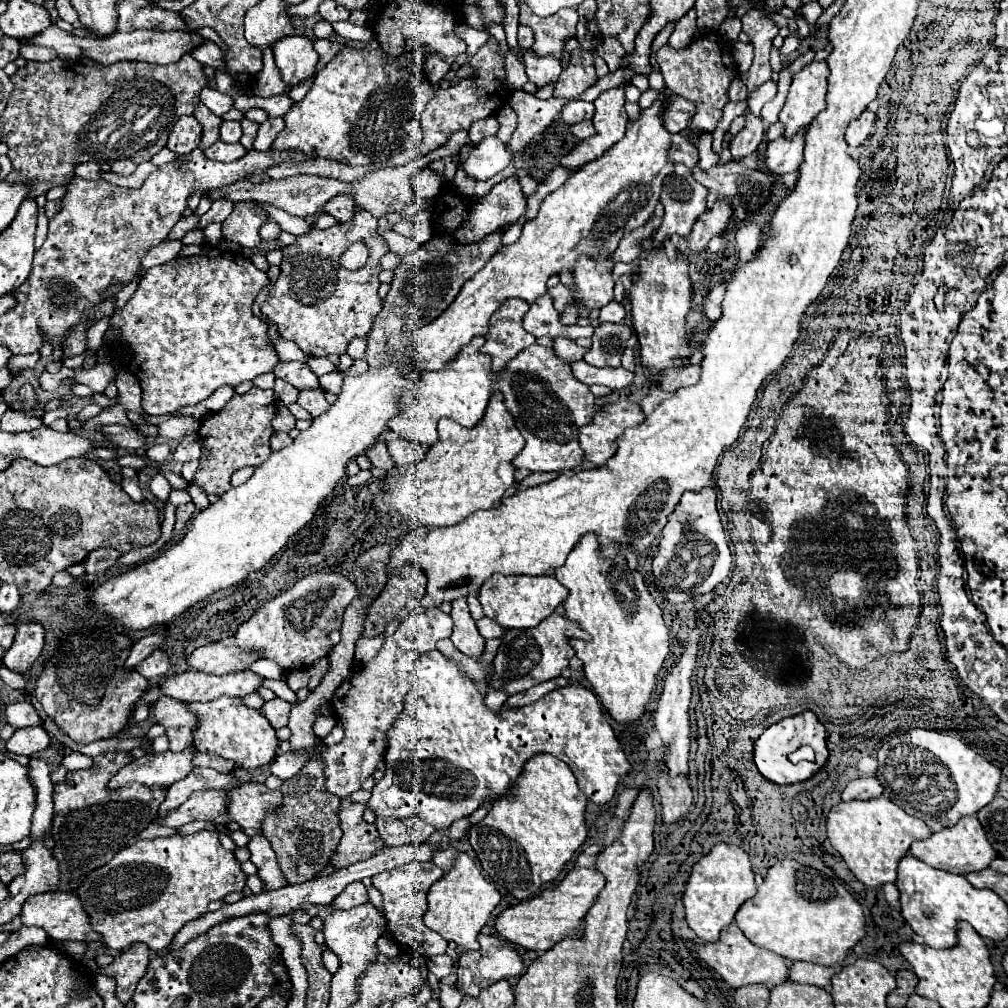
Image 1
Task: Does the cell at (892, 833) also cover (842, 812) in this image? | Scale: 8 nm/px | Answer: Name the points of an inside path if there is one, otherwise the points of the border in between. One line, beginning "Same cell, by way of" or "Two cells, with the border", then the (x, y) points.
Same cell, by way of (866, 822)

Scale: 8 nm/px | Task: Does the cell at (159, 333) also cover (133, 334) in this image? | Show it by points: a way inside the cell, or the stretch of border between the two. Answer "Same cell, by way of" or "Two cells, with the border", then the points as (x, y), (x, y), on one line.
Same cell, by way of (147, 334)

